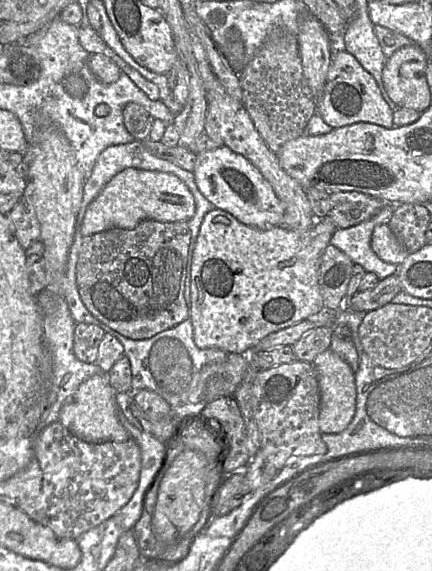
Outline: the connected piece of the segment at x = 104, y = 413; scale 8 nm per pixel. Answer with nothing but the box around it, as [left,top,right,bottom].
[58,373,130,443]

